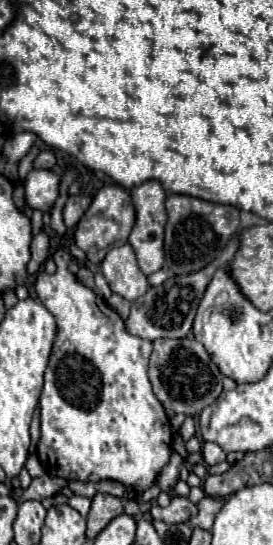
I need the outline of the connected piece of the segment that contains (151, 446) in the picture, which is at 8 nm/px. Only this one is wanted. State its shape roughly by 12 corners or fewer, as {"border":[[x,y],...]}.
{"border":[[54,254],[40,396],[52,476],[140,496],[172,454],[152,342]]}

